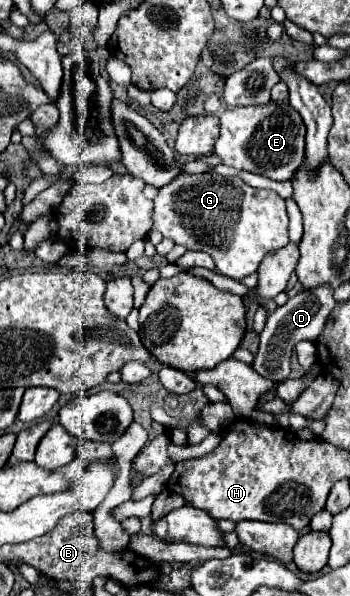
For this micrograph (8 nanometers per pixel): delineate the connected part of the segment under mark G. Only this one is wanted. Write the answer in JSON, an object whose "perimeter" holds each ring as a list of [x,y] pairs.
{"perimeter":[[[214,172],[176,176],[170,184],[158,188],[152,220],[152,228],[164,238],[172,238],[188,250],[208,252],[216,262],[216,270],[234,280],[256,272],[268,252],[288,244],[284,200],[272,190],[248,186],[238,176],[226,178]]]}

